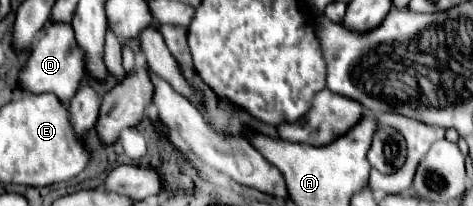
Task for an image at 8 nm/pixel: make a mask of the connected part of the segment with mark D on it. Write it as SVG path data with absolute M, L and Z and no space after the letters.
M49 22L45 36L33 46L25 68L19 74L19 82L29 92L53 92L59 100L67 102L75 96L83 80L83 50L75 42L75 32L71 24Z

